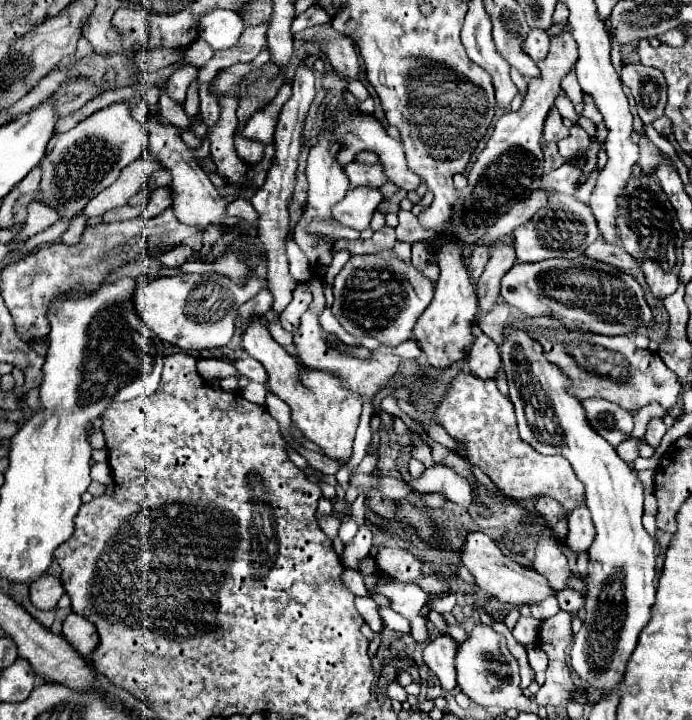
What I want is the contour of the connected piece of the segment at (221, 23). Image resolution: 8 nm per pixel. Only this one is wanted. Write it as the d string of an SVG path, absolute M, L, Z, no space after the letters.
M215 9L215 13L205 13L205 17L199 19L201 19L201 39L205 39L215 51L237 45L243 31L243 21L239 13Z

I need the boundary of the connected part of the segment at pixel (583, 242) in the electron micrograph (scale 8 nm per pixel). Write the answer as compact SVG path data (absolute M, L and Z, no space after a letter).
M549 191L547 203L541 207L541 211L535 213L527 223L519 225L513 231L513 235L515 235L517 261L533 263L551 257L565 257L565 259L579 257L599 237L599 229L589 205L579 201L575 195Z

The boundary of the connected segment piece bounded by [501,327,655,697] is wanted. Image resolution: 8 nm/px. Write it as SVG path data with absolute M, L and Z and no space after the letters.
M507 327L507 335L501 345L501 359L503 359L503 369L505 369L509 391L511 391L511 401L515 405L521 439L543 455L561 453L563 457L567 457L577 479L585 485L585 505L591 511L597 537L589 549L583 627L573 639L573 647L569 651L569 667L579 677L581 689L597 689L605 697L613 693L613 689L619 689L625 667L627 667L627 659L631 657L637 645L639 633L649 623L651 607L655 603L655 539L645 531L641 523L643 485L637 473L617 455L615 447L609 445L603 437L599 437L589 427L579 399L567 393L571 381L555 365L551 365L545 359L543 349L537 341L533 341L523 331L515 331Z

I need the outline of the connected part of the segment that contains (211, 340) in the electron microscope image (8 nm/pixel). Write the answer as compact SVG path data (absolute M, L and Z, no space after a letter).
M221 273L173 275L153 281L139 281L133 293L133 303L143 323L161 341L191 351L225 347L233 337L239 307L257 293L259 287L255 285L255 277L241 287Z

